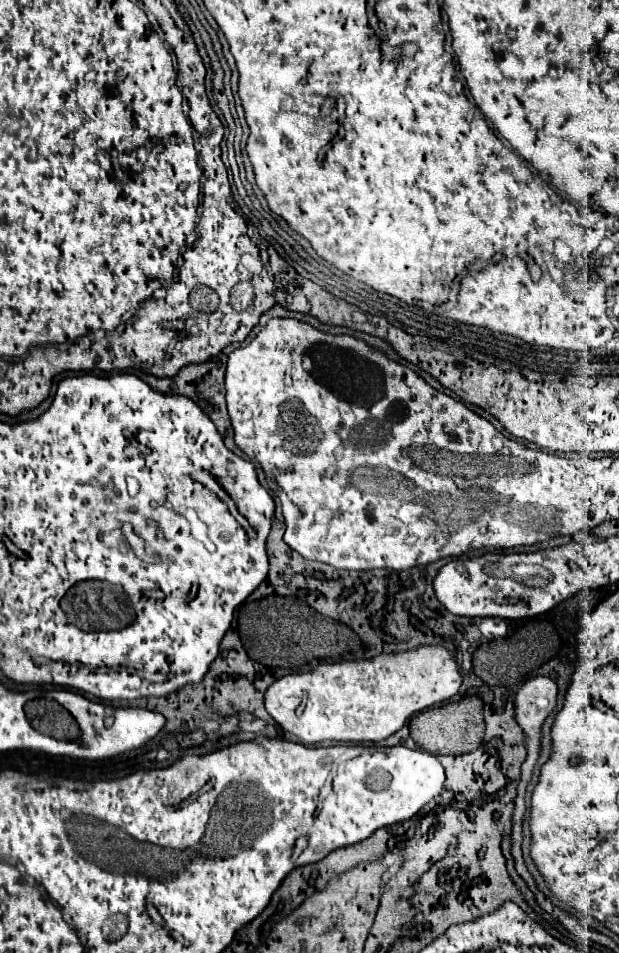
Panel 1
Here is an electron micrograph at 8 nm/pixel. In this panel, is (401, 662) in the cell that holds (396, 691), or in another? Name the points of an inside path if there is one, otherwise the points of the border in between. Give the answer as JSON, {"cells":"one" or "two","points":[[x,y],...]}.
{"cells":"one","points":[[412,685]]}

